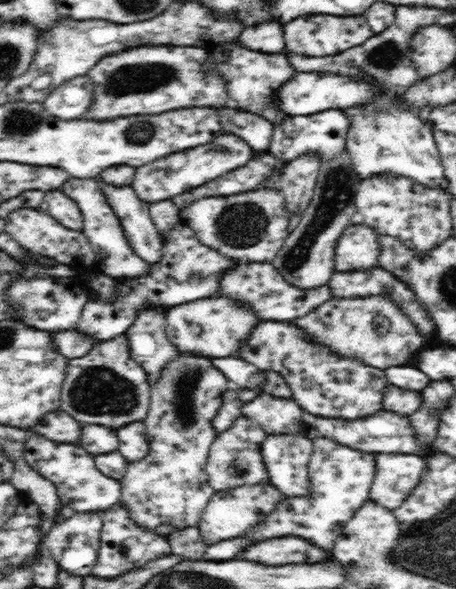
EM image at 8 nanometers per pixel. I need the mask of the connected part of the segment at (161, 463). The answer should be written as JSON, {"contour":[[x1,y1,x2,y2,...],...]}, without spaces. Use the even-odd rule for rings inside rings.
{"contour":[[182,353,173,360,173,362,169,362,163,370,161,370,161,376,159,376,159,380,155,382,155,384,151,384,150,390,150,406,147,413,147,416,144,418,144,425,146,426,146,433,148,436,149,450,148,453,138,461,130,461,128,463,128,469,125,473,125,476,120,480,122,490,121,490,121,498,120,504,124,506,129,513,129,517,131,517,131,521,137,524,139,527,143,527,143,529,148,529,149,531,153,531,161,537,168,538,171,534,175,532,195,527,200,523,202,518,202,514,207,506,207,503,211,500,211,497,215,494,214,488,211,486,209,482,208,474,206,473,206,464,207,457,212,445,212,442,215,440,215,437,218,435,218,431,213,428,212,420,214,416,217,414,219,407,222,403,222,394,229,388,232,387,230,380,227,380,227,377,211,364,210,358,201,356,200,354,194,353]]}

